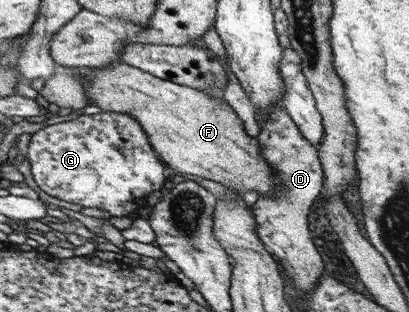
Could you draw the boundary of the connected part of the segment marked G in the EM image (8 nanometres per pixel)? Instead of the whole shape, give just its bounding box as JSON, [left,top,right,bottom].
[27,110,166,218]

